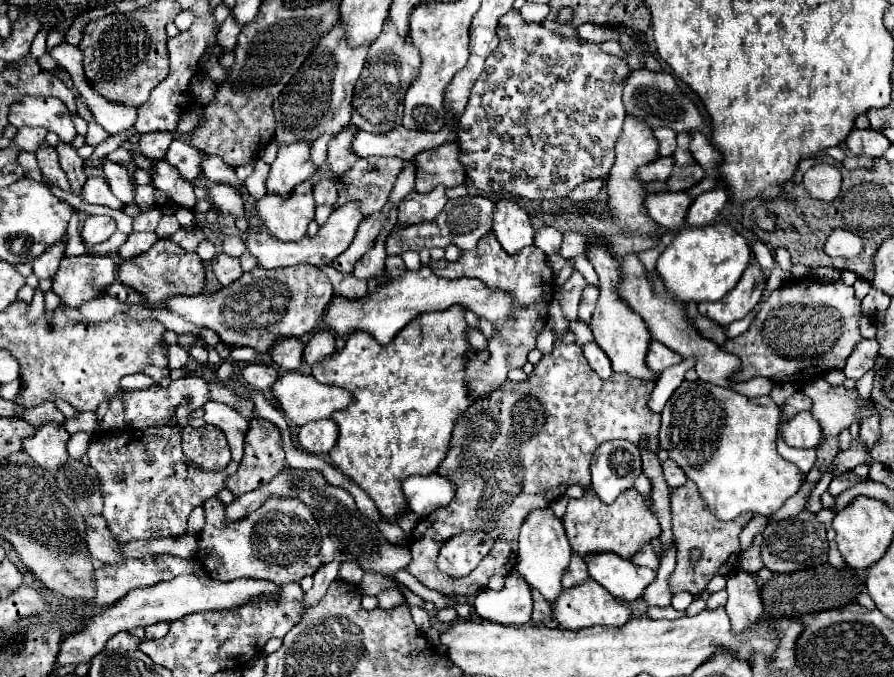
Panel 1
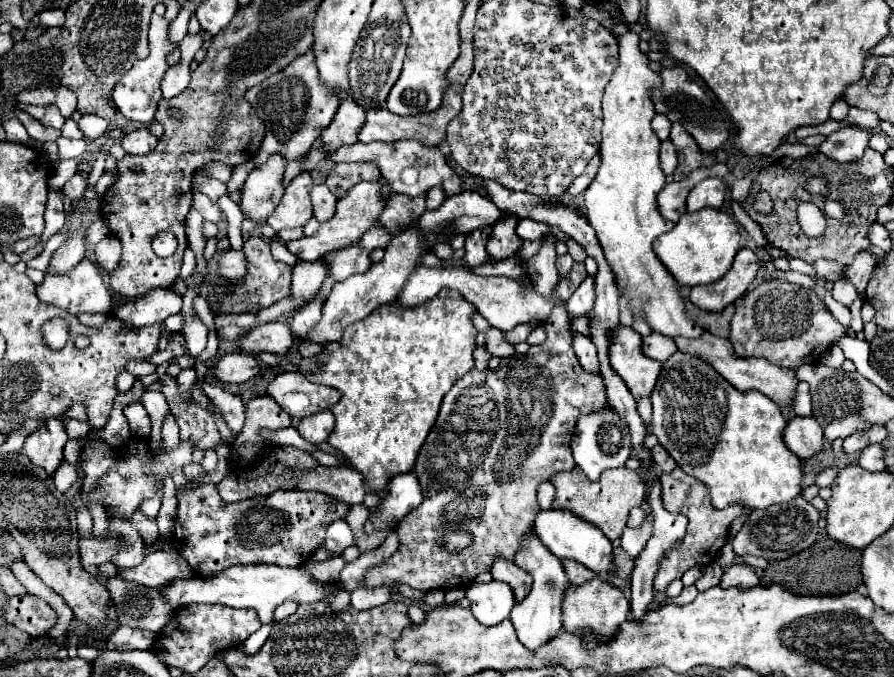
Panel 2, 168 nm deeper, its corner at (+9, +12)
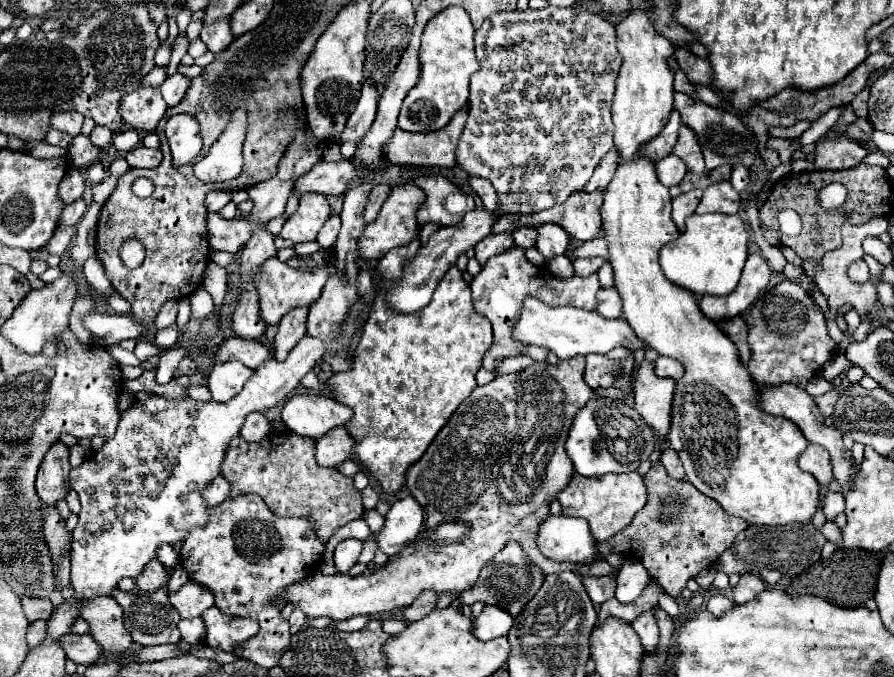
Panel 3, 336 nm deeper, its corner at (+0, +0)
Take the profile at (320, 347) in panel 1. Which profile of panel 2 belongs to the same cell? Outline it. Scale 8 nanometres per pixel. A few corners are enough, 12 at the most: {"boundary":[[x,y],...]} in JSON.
{"boundary":[[320,296],[294,312],[290,328],[304,336],[320,320]]}

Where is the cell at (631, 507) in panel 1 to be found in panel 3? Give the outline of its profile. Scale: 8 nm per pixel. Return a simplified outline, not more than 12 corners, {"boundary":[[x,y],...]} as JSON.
{"boundary":[[639,472],[589,480],[557,494],[605,542],[647,502]]}

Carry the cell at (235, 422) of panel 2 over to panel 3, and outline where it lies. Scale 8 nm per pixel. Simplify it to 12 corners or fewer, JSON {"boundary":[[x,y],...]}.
{"boundary":[[251,412],[241,428],[247,442],[261,442],[269,434],[269,420]]}

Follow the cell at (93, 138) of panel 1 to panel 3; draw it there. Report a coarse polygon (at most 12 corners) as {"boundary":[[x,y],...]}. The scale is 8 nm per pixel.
{"boundary":[[95,126],[91,142],[97,148],[107,148],[113,140],[109,128]]}

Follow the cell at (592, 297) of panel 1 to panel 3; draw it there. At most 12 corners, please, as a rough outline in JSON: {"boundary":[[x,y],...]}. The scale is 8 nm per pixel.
{"boundary":[[615,288],[597,292],[597,314],[621,318],[621,298]]}

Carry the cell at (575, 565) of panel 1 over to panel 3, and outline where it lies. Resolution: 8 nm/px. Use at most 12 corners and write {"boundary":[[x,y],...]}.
{"boundary":[[583,576],[589,598],[597,606],[615,596],[611,576]]}

